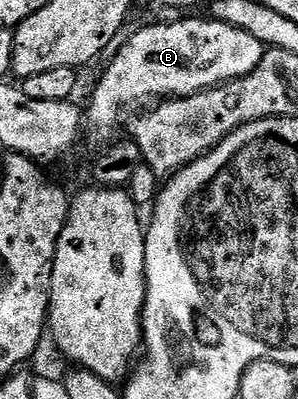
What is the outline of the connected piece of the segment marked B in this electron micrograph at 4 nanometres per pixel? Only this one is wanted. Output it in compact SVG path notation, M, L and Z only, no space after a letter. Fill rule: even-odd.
M194 17L191 21L174 21L171 25L146 25L143 29L138 29L122 46L119 44L117 46L118 54L110 61L110 66L102 73L102 78L98 81L98 86L94 89L94 94L90 97L90 106L85 106L84 109L84 125L94 137L106 137L114 128L118 125L118 116L122 113L122 108L125 105L130 105L133 101L138 101L141 97L158 97L154 99L169 99L172 97L187 97L193 93L199 93L205 89L213 89L215 85L220 85L224 81L234 81L237 77L243 77L248 75L250 72L256 68L258 64L262 61L262 54L264 52L264 46L256 40L252 35L248 35L248 31L240 31L236 27L232 27L228 23L220 23L213 19L205 19L206 21L201 21L200 18Z

